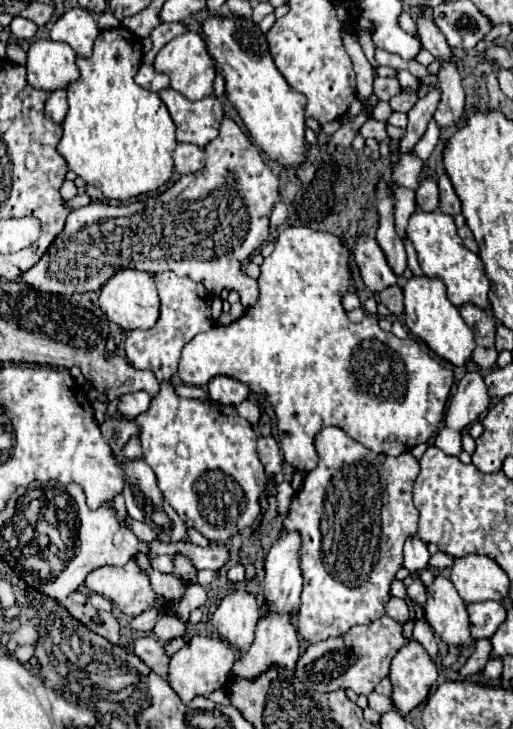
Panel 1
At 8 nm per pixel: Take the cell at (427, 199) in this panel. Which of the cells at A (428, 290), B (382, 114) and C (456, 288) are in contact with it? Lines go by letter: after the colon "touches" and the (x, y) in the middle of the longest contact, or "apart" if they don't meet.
A: apart
B: apart
C: touches (427, 211)

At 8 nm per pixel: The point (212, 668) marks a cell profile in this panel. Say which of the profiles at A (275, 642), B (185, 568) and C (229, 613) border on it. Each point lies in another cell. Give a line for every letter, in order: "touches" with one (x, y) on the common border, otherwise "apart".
A: touches (231, 668)
B: apart
C: touches (228, 642)

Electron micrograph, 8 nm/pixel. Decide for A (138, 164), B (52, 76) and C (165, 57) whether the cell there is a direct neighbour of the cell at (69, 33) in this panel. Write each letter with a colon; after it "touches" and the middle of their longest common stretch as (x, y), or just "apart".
A: touches (92, 47)
B: touches (65, 43)
C: apart

